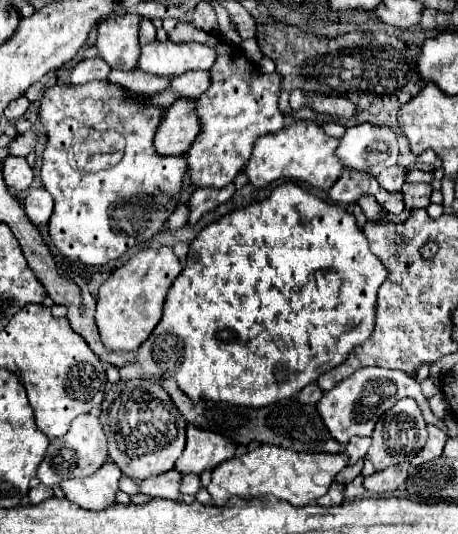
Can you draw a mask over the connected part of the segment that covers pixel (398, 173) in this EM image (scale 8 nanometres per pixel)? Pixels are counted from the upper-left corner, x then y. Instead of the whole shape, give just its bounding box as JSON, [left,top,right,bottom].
[378,166,406,192]

